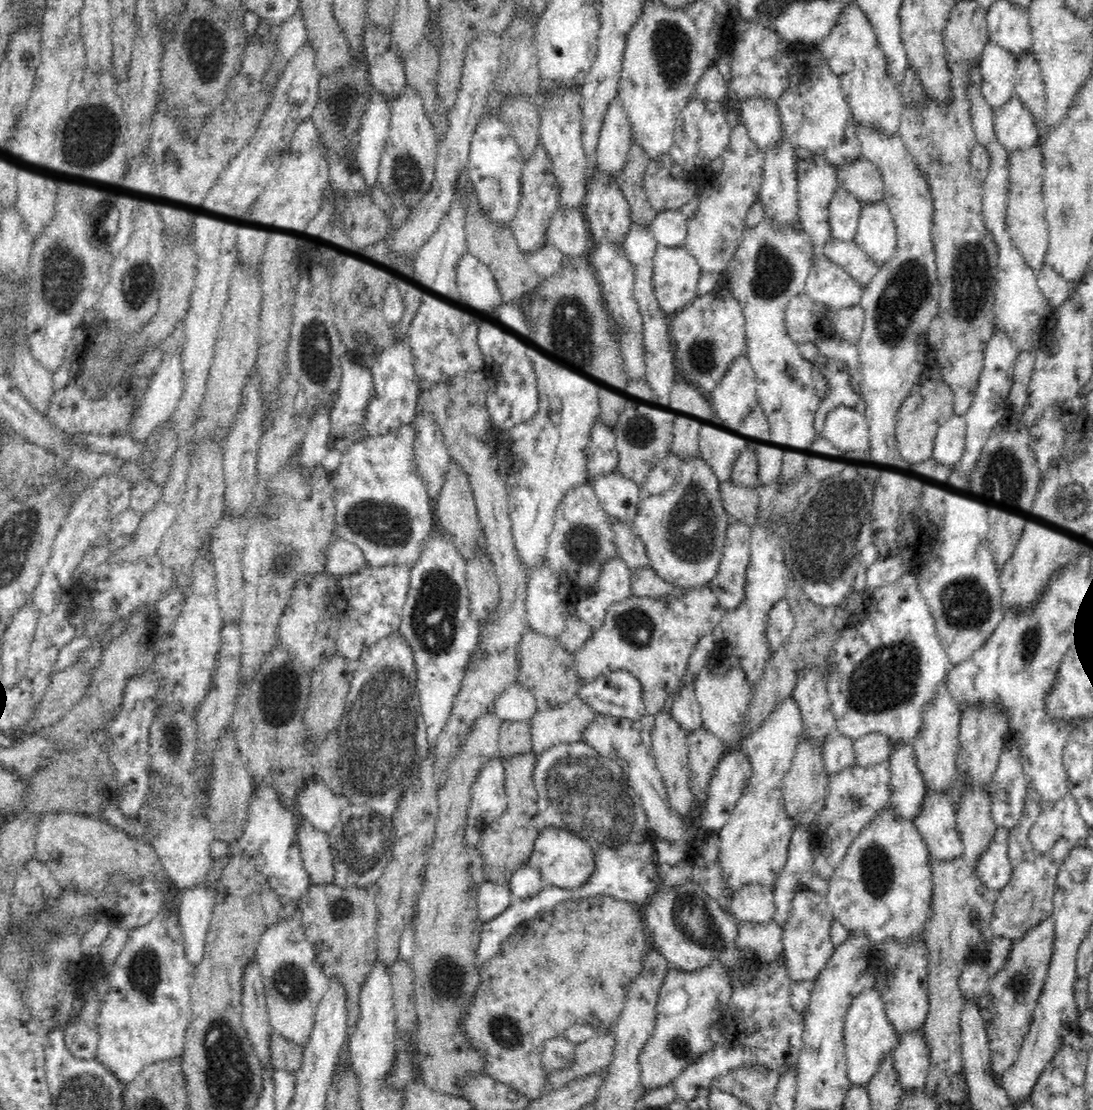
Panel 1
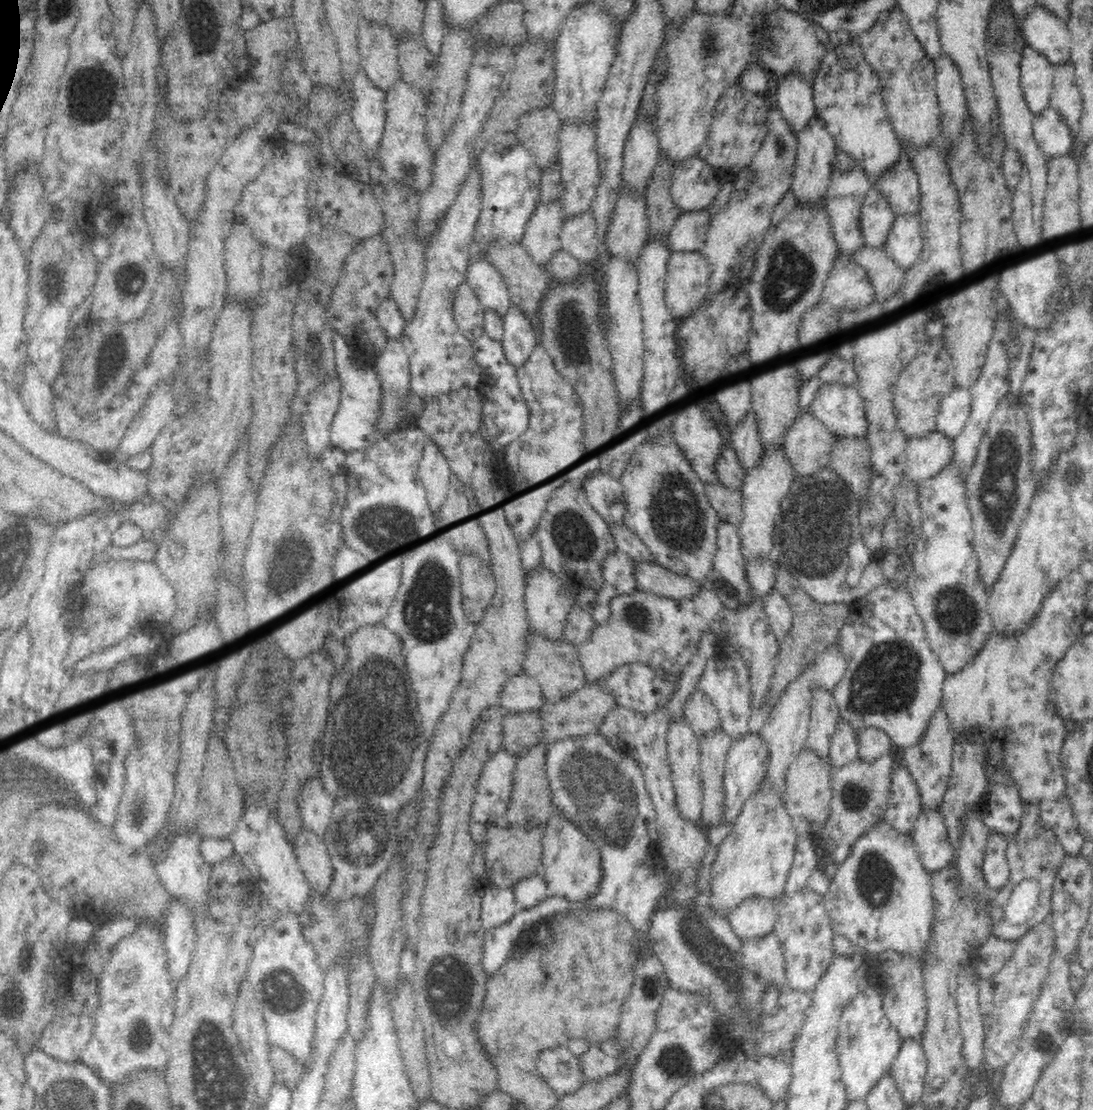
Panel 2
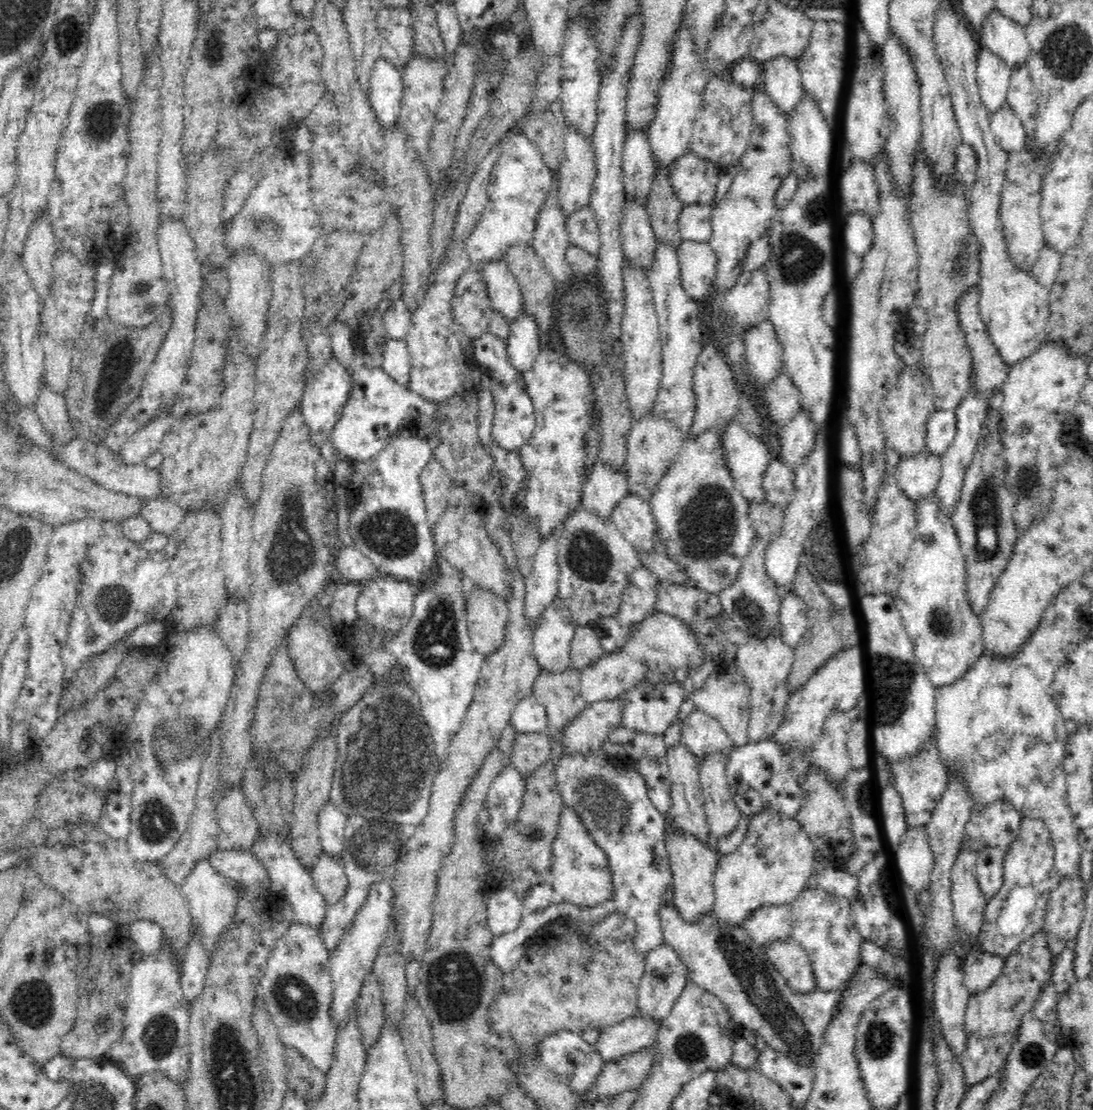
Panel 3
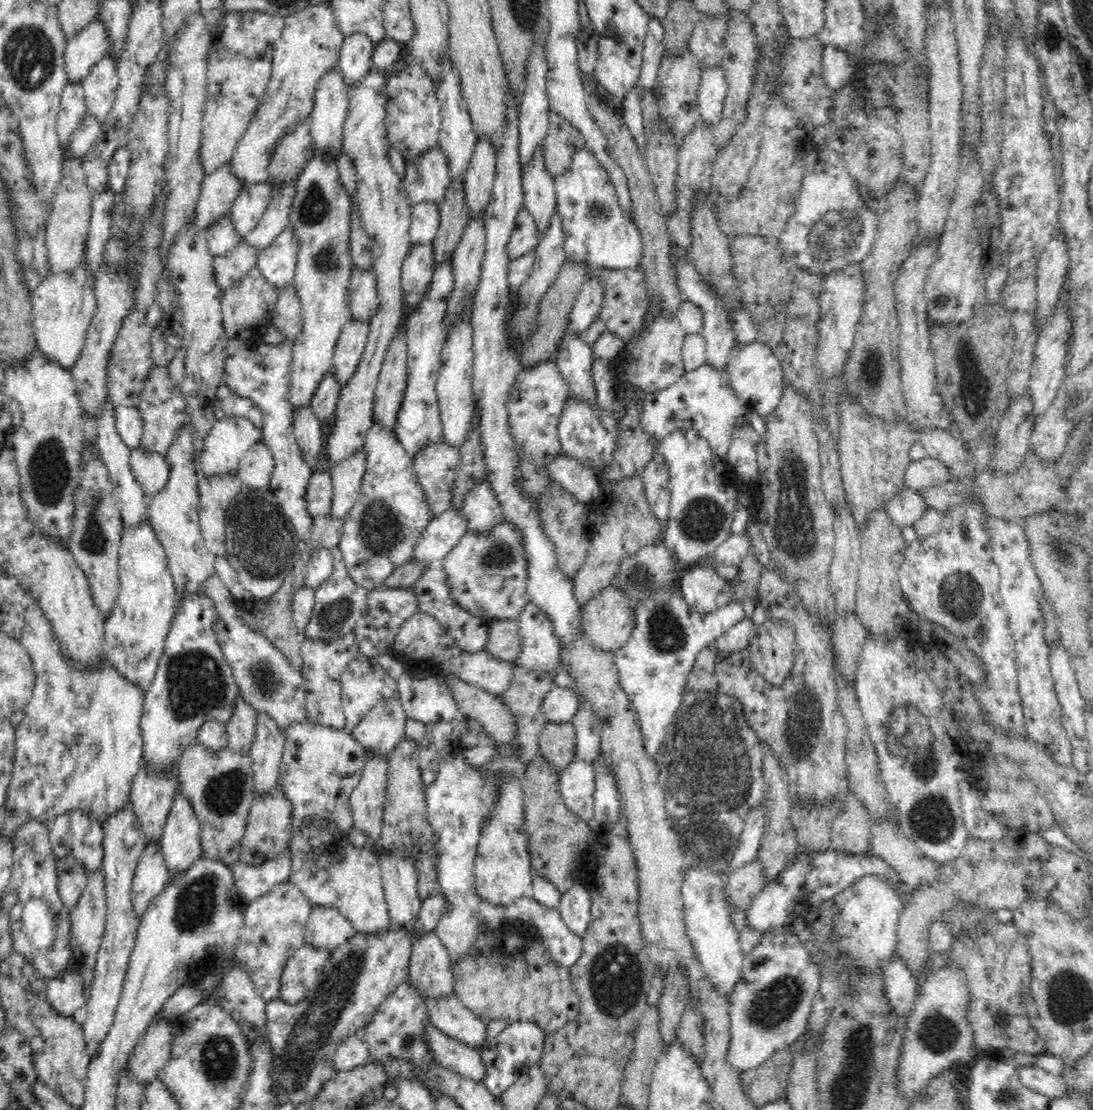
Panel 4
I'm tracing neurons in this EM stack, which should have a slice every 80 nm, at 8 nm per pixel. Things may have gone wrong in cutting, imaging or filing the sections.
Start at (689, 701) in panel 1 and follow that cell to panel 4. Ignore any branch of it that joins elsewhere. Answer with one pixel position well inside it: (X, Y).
(384, 725)

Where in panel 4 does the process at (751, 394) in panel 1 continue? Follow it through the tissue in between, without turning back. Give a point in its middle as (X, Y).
(349, 346)

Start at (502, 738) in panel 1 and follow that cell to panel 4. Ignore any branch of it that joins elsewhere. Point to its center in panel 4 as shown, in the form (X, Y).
(556, 739)

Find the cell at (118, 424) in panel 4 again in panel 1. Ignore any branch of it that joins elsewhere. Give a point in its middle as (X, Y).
(951, 439)

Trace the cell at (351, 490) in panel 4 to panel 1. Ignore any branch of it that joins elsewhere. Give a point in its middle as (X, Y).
(721, 440)

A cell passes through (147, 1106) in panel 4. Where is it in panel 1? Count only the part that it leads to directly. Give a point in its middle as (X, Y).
(912, 1062)

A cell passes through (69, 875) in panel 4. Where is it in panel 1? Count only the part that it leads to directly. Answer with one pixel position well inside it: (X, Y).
(993, 867)

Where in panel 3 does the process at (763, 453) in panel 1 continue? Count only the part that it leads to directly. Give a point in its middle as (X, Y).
(798, 441)

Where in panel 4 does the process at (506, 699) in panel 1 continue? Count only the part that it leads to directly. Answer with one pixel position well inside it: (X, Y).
(560, 704)

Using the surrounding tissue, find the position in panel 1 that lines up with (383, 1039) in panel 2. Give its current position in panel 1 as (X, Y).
(384, 1032)

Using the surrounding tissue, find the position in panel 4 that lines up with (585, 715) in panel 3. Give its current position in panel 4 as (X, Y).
(505, 701)

